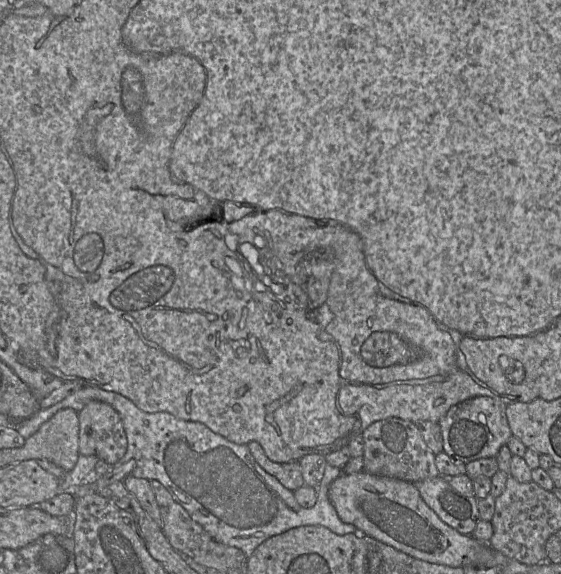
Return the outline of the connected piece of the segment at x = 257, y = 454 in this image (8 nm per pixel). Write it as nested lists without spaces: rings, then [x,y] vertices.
[[[256,441],[249,442],[247,447],[255,461],[267,473],[274,476],[285,488],[295,491],[304,485],[301,466],[298,461],[273,462],[266,456],[262,446]]]

